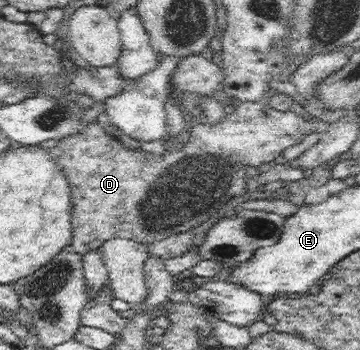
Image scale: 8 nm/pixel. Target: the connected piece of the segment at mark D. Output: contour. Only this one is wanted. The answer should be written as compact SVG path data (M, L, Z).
M244 101L217 125L193 123L189 139L182 150L154 155L140 148L127 145L115 136L106 133L98 121L92 121L76 134L61 138L49 149L50 156L63 167L71 190L71 219L73 237L70 248L84 255L100 248L107 240L130 239L149 245L164 240L172 234L190 231L214 218L218 210L234 196L248 192L248 166L257 168L274 160L289 146L300 143L312 130L312 117L304 118L289 111L274 110L267 102Z

